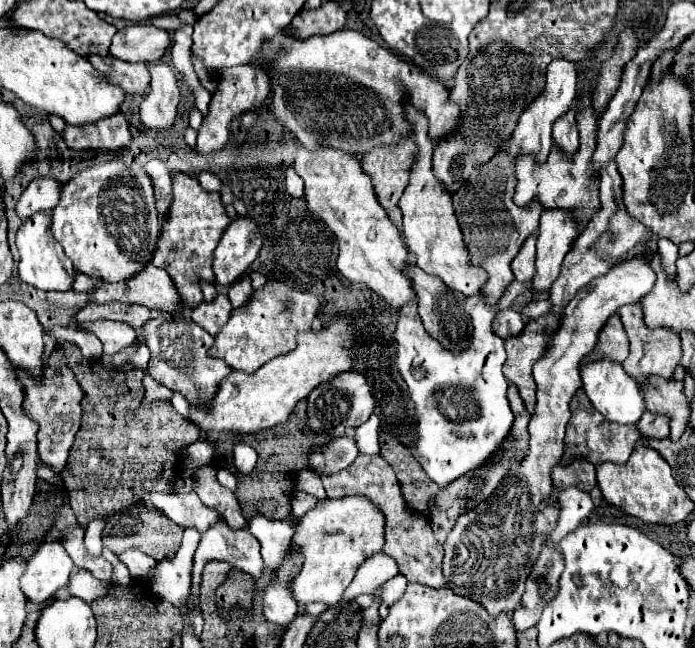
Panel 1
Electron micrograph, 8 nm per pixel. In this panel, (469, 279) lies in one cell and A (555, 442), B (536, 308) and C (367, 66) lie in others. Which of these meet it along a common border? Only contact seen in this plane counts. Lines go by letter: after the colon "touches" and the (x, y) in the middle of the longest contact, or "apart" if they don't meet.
A: apart
B: apart
C: touches (426, 118)

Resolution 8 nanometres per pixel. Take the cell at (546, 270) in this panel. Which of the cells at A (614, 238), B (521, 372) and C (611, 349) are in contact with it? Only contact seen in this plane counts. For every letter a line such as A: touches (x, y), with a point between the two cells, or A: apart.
A: touches (563, 258)
B: apart
C: apart

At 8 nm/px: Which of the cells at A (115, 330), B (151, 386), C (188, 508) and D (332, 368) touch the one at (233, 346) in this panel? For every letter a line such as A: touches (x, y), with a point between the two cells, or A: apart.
A: apart
B: apart
C: apart
D: touches (274, 357)

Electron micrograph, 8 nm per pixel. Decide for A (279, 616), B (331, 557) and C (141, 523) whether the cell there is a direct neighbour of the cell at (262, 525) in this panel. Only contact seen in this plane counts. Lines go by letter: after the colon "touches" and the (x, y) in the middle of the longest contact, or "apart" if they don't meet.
A: touches (280, 567)
B: touches (292, 536)
C: apart

